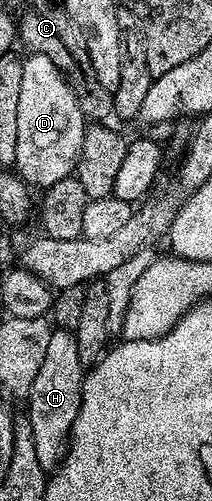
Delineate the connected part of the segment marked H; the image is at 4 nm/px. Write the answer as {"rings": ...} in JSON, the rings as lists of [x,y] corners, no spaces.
{"rings":[[[61,328],[51,329],[44,361],[40,363],[40,372],[36,372],[36,380],[30,385],[30,399],[26,402],[26,410],[30,413],[28,421],[36,444],[36,458],[48,472],[57,470],[70,450],[70,433],[82,403],[83,377],[80,348],[76,348],[73,333]]]}

